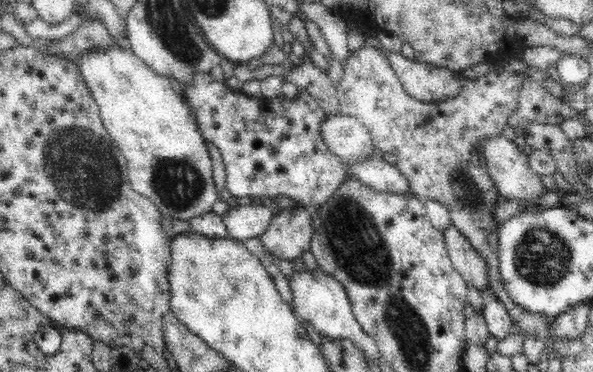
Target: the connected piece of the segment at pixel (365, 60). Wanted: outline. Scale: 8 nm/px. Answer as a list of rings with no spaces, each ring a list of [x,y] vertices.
[[[363,46],[352,52],[341,65],[343,77],[338,83],[340,113],[358,119],[367,128],[377,149],[397,157],[395,165],[409,179],[409,188],[417,198],[432,199],[447,206],[452,225],[487,261],[491,296],[503,303],[526,338],[536,337],[544,345],[551,345],[553,338],[547,334],[550,317],[529,312],[517,304],[501,280],[497,254],[499,225],[493,219],[497,200],[501,197],[478,150],[481,139],[502,134],[509,117],[517,109],[519,91],[529,78],[528,74],[490,71],[467,79],[456,96],[425,103],[411,98],[402,89],[388,59],[380,50]]]

